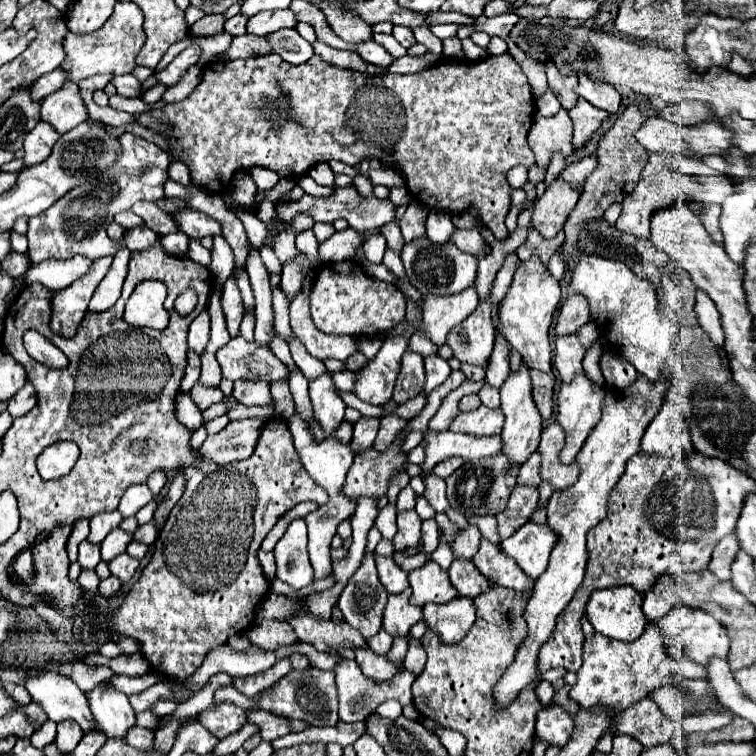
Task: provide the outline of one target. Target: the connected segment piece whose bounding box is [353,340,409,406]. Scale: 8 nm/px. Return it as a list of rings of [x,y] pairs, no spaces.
[[[385,340],[381,350],[369,364],[357,372],[355,396],[367,404],[381,406],[391,398],[395,378],[399,374],[401,356],[407,350],[409,340]]]

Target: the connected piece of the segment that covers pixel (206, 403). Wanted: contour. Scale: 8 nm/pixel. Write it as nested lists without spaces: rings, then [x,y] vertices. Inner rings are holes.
[[[197,382],[197,384],[191,388],[191,396],[193,396],[193,400],[197,402],[197,406],[199,406],[201,410],[205,410],[205,408],[209,408],[211,404],[219,402],[219,400],[223,398],[223,392],[221,392],[219,388],[203,386],[203,384]]]

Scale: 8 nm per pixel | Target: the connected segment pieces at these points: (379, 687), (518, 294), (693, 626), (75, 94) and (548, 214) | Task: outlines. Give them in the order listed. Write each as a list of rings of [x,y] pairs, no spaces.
[[[341,658],[335,666],[335,680],[337,680],[337,690],[339,690],[339,718],[343,722],[361,722],[365,716],[375,712],[375,708],[381,702],[385,702],[389,698],[395,698],[401,704],[411,704],[411,684],[415,680],[415,674],[409,672],[407,668],[401,668],[391,680],[375,682],[361,672],[361,668],[355,664],[355,660]]]
[[[533,256],[533,260],[527,260],[525,264],[519,264],[513,276],[513,284],[509,286],[509,292],[505,296],[505,302],[501,302],[499,306],[499,316],[501,316],[505,338],[523,356],[529,368],[551,372],[553,348],[549,342],[549,328],[559,298],[561,298],[561,290],[557,280],[553,280],[551,272],[541,264],[541,260],[537,260],[537,256]]]
[[[677,606],[673,608],[667,616],[659,618],[657,624],[661,626],[665,634],[665,648],[669,650],[669,654],[673,654],[675,658],[691,658],[693,662],[699,664],[707,664],[709,658],[713,656],[721,656],[727,658],[729,654],[729,632],[727,628],[711,616],[711,612],[703,610],[703,608],[691,608],[691,606]]]
[[[75,82],[63,84],[57,92],[43,98],[41,120],[49,122],[59,134],[69,132],[71,128],[85,122],[87,118],[89,118],[87,106]]]
[[[557,178],[545,194],[535,202],[533,212],[533,228],[545,236],[553,238],[557,232],[563,230],[563,224],[569,216],[569,212],[575,208],[579,200],[579,194],[575,188],[571,188],[563,178]]]

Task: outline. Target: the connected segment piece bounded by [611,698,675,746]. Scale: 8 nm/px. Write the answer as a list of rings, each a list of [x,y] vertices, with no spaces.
[[[649,698],[639,700],[633,708],[621,712],[611,724],[615,724],[611,726],[613,734],[625,732],[637,738],[643,746],[667,742],[675,730],[673,722],[665,720],[665,716],[661,716],[661,712],[655,708],[655,704]]]

